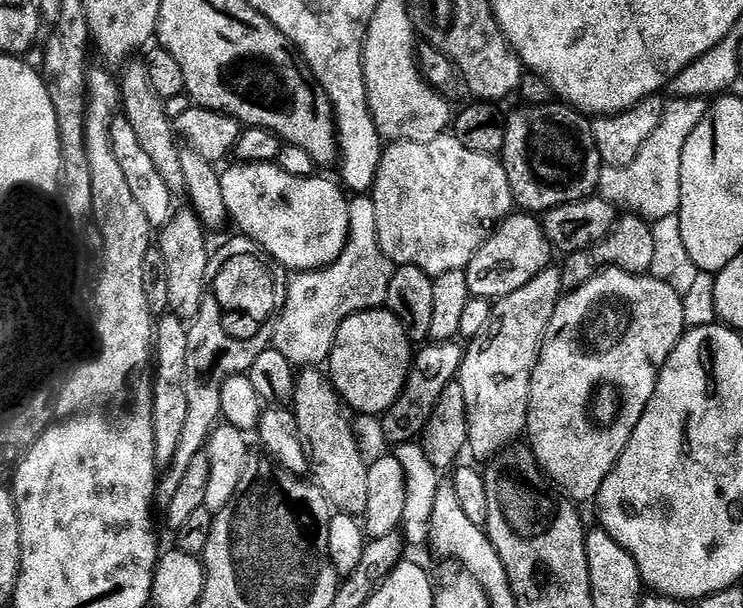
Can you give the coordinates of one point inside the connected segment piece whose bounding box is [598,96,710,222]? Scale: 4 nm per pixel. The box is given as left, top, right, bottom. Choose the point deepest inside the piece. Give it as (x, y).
(651, 187)

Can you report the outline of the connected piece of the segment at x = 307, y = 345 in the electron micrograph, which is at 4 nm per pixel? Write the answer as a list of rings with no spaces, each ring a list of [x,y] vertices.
[[[334,263],[334,270],[327,268],[321,268],[315,272],[297,272],[291,277],[293,280],[288,284],[288,293],[283,293],[282,296],[282,307],[279,309],[278,315],[275,317],[274,323],[276,322],[276,329],[271,329],[271,347],[277,348],[282,354],[286,354],[286,358],[294,366],[304,366],[311,362],[313,365],[320,366],[327,361],[328,356],[332,353],[332,347],[334,346],[334,338],[338,338],[338,326],[342,326],[342,322],[346,322],[346,318],[352,316],[352,310],[359,310],[364,312],[364,306],[370,306],[369,304],[364,304],[364,278],[352,278],[350,272],[346,274],[346,270],[339,268],[337,263]]]

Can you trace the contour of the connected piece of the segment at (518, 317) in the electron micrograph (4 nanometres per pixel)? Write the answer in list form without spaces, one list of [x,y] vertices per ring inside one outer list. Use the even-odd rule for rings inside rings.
[[[549,266],[534,282],[526,282],[522,290],[495,301],[490,322],[467,345],[458,383],[466,394],[468,448],[474,455],[496,458],[525,435],[532,371],[561,295],[560,268]]]

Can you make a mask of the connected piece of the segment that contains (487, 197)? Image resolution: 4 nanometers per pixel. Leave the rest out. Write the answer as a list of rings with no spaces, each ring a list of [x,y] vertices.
[[[395,142],[389,143],[380,156],[380,165],[377,166],[376,178],[372,183],[370,195],[374,202],[374,218],[378,218],[378,242],[382,246],[382,254],[391,260],[393,265],[409,264],[418,266],[426,275],[433,278],[446,274],[450,270],[458,270],[458,265],[468,264],[474,254],[488,241],[488,237],[496,231],[500,221],[507,220],[514,208],[510,178],[506,178],[503,163],[495,156],[474,154],[474,150],[464,152],[464,190],[452,196],[442,196],[440,200],[430,200],[428,204],[416,202],[414,196],[400,198],[400,162],[406,166],[406,154],[402,158],[402,148]]]

